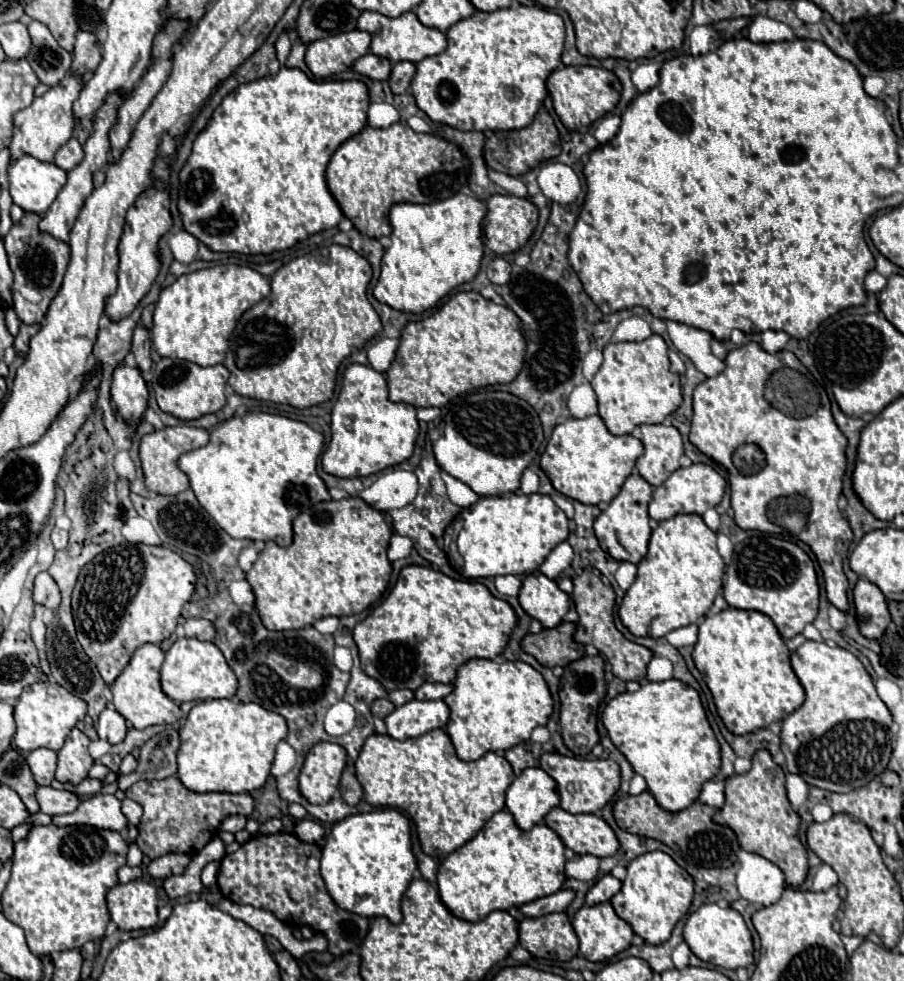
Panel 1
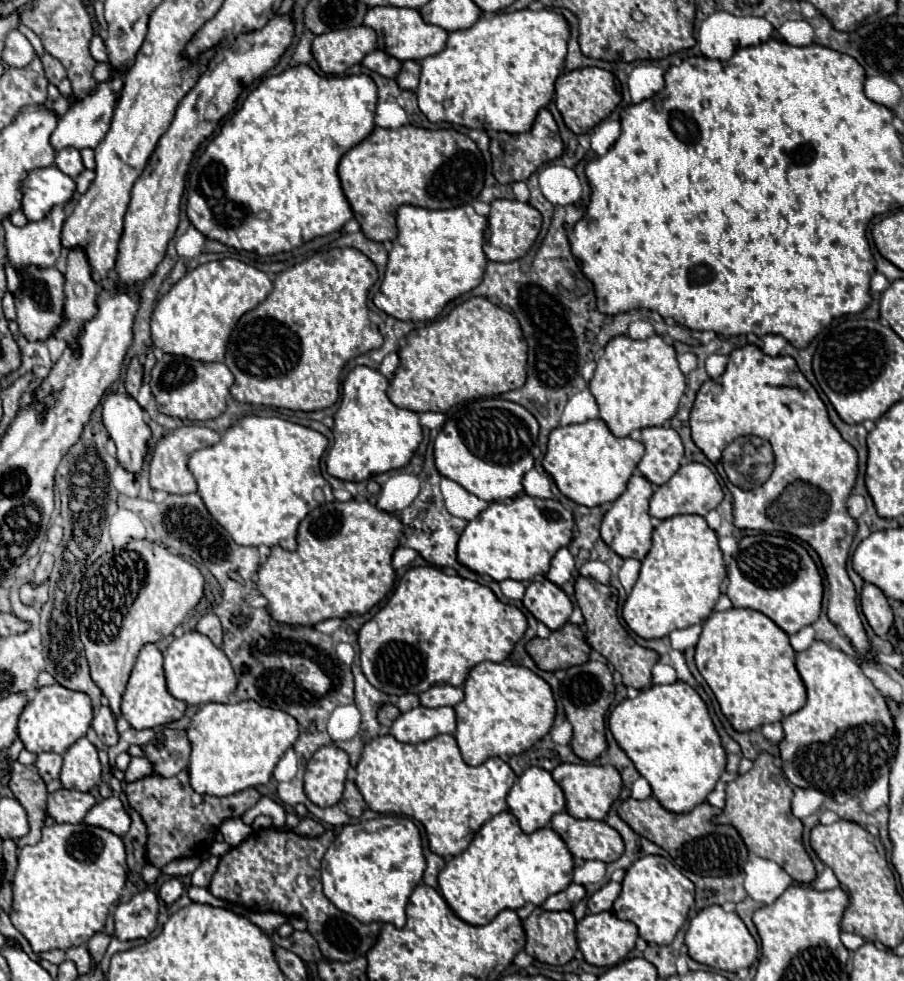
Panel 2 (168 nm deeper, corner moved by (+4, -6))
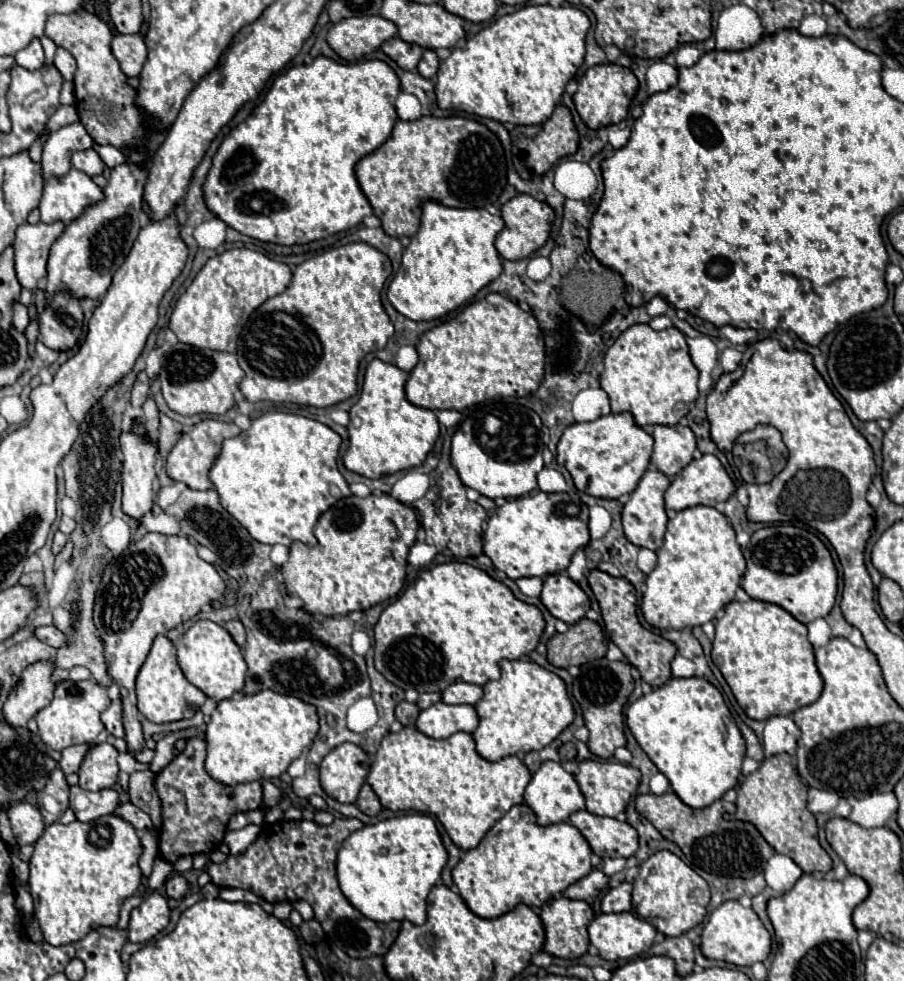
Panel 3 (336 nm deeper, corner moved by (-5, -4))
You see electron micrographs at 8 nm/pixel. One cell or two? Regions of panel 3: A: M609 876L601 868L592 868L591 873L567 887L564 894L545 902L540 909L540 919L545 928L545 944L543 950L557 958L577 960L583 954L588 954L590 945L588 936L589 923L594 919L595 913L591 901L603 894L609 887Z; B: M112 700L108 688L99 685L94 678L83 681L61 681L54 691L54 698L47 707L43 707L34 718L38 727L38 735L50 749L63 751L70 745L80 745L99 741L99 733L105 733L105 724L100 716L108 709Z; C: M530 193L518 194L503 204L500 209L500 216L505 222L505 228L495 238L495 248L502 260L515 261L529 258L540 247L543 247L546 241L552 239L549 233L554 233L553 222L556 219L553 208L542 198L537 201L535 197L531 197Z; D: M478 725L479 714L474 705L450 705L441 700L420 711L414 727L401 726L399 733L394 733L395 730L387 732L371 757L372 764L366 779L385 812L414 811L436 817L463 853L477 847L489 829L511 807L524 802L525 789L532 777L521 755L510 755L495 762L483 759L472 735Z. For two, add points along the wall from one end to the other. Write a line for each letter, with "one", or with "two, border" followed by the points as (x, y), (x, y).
A: two, border (563, 895), (577, 898), (590, 901)
B: one
C: one
D: two, border (414, 727), (433, 738), (446, 738), (459, 731), (471, 733)

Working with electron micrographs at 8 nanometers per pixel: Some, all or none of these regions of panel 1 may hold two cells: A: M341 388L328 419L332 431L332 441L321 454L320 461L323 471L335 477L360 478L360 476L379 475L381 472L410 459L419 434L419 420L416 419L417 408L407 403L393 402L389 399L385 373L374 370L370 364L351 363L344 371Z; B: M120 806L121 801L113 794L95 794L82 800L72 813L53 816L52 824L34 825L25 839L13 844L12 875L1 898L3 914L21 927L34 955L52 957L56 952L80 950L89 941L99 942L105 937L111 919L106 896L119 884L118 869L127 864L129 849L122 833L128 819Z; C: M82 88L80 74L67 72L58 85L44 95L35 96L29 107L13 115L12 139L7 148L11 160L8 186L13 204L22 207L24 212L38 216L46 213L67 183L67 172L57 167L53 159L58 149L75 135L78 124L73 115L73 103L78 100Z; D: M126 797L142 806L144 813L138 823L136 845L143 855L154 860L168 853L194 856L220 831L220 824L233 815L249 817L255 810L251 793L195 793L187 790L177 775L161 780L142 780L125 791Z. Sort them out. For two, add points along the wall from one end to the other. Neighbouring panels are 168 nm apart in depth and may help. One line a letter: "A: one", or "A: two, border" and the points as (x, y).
A: one
B: two, border (52, 823), (59, 826), (90, 824), (121, 832)
C: two, border (11, 161), (24, 154), (30, 154), (40, 160), (52, 162)
D: one

